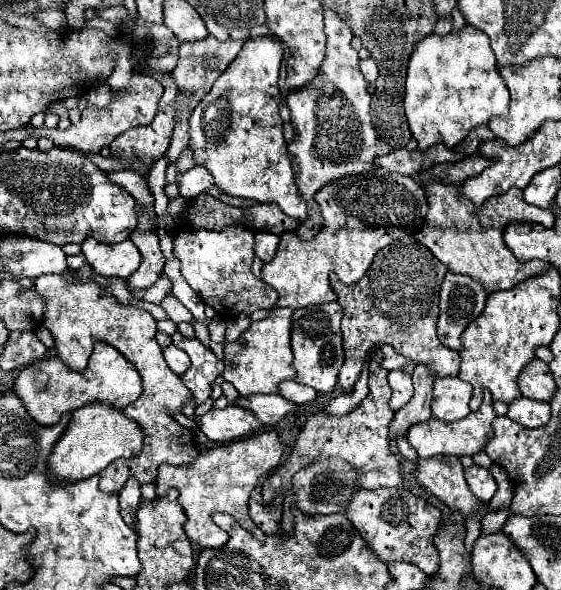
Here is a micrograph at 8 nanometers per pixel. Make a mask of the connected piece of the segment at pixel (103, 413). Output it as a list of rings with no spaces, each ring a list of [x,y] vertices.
[[[87,405],[77,409],[71,415],[71,421],[61,435],[61,439],[55,443],[49,459],[49,479],[53,483],[75,483],[81,479],[89,479],[103,471],[109,463],[121,457],[135,457],[141,453],[143,445],[143,431],[141,427],[127,419],[123,411],[113,409],[109,405]]]

